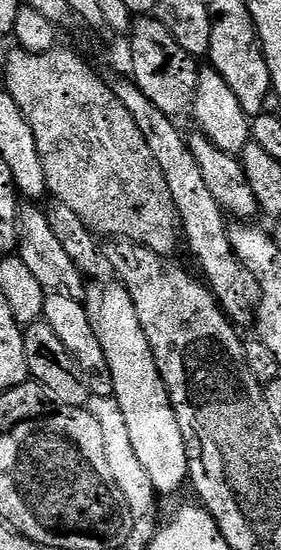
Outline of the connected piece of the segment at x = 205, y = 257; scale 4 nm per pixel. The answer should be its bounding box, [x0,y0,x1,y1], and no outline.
[108,38,260,328]

